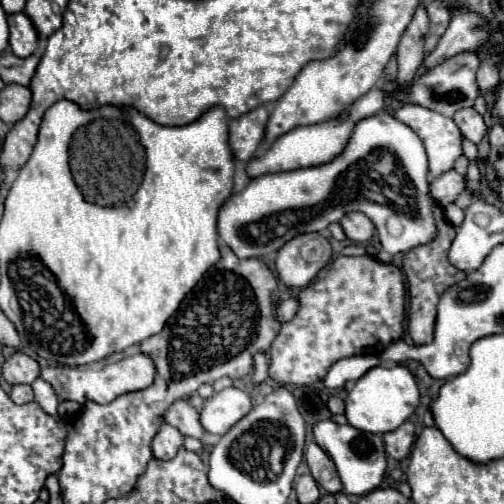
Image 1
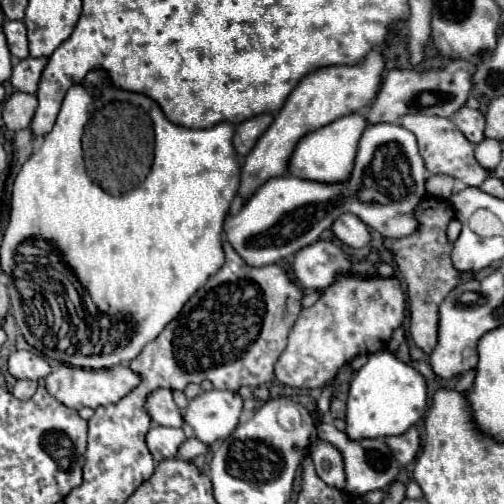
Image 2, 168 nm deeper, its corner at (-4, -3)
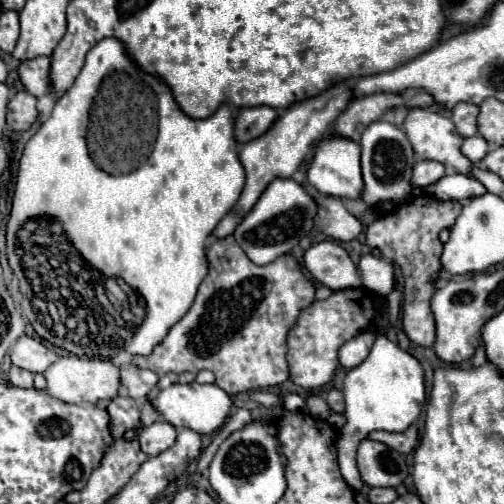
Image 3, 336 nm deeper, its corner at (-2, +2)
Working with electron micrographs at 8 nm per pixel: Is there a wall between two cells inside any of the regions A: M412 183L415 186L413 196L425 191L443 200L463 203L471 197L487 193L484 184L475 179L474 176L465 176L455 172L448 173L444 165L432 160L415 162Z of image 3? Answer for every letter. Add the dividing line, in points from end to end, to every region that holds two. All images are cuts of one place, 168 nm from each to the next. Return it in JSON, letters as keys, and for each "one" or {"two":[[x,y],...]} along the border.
{"A":{"two":[[447,174],[429,187],[415,188]]}}

